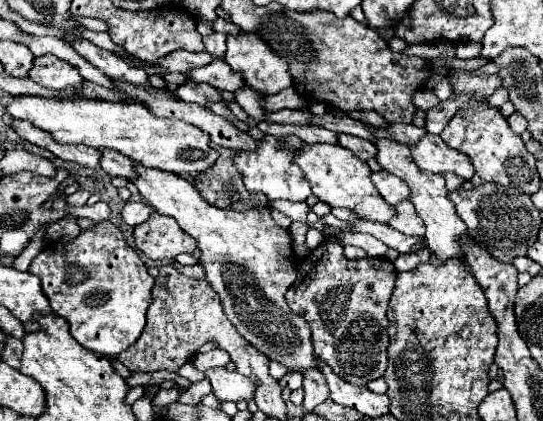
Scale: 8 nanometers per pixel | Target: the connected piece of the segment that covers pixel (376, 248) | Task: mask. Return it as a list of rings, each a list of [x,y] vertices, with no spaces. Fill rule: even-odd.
[[[352,232],[350,234],[338,234],[338,240],[340,240],[342,246],[348,246],[348,244],[360,246],[360,248],[366,250],[368,256],[376,256],[376,258],[384,256],[386,250],[388,250],[388,246],[384,242],[380,242],[380,240],[376,240],[374,236],[368,236],[368,234],[352,234]]]

